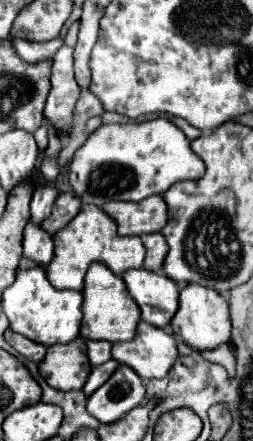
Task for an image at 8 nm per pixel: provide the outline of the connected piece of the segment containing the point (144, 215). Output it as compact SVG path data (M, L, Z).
M152 196L144 202L108 202L102 210L118 224L120 236L160 232L168 222L168 206L162 196Z

